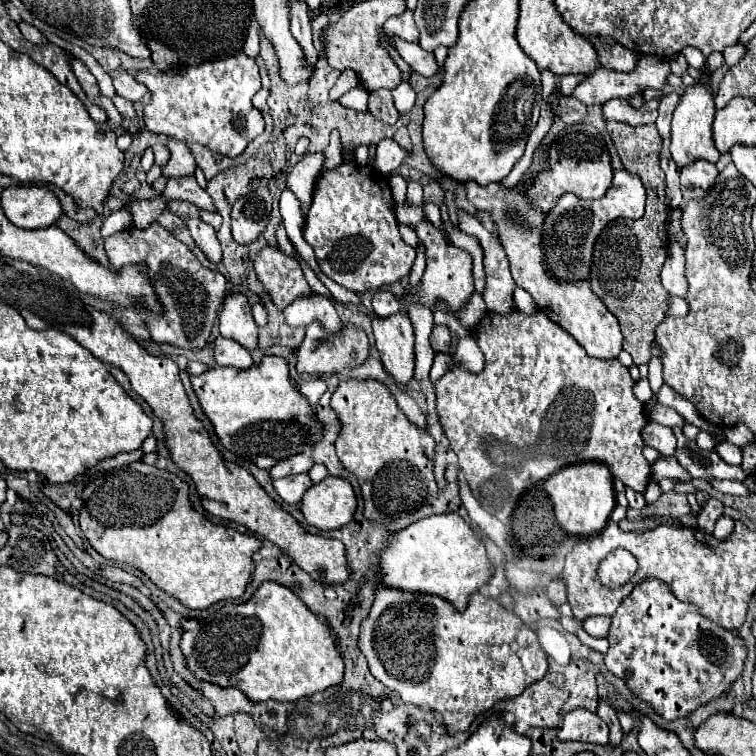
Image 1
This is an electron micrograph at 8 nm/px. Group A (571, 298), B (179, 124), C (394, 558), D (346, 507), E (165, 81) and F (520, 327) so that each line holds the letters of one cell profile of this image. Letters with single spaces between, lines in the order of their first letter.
A
B E
C
D
F

